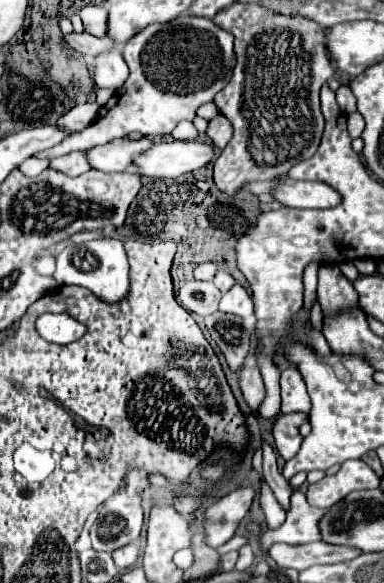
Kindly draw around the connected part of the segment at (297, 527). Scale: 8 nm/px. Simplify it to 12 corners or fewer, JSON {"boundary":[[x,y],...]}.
{"boundary":[[295,491],[279,529],[267,529],[259,545],[319,541],[319,517],[305,493]]}

